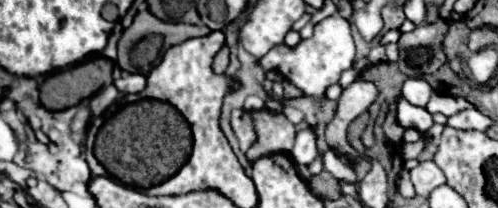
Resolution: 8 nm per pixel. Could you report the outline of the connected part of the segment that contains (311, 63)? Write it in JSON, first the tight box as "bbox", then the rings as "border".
{"bbox":[257,18,355,98],"border":[[[325,18],[315,26],[315,32],[309,40],[301,40],[297,48],[289,48],[287,44],[277,44],[277,48],[271,48],[265,56],[257,58],[257,64],[263,70],[279,72],[285,80],[301,88],[305,96],[323,98],[325,90],[331,84],[337,84],[341,72],[353,66],[353,60],[355,60],[355,44],[351,38],[349,22],[345,18]]]}

